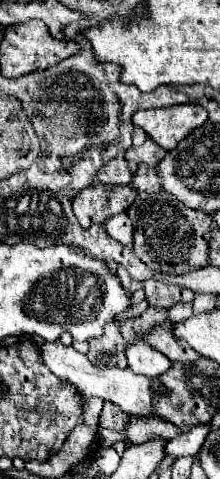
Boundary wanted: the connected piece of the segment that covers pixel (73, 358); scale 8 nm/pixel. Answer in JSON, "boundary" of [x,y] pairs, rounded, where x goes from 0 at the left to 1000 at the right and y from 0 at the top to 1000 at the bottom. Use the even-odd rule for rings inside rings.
{"boundary":[[[273,710],[200,714],[200,718],[182,718],[182,731],[191,731],[200,760],[255,785],[273,785],[282,793],[318,793],[382,831],[455,827],[473,835],[500,835],[500,839],[536,843],[591,868],[682,868],[691,864],[691,848],[682,848],[691,802],[700,802],[691,789],[627,785],[627,781],[591,777],[591,768],[573,768],[573,772],[545,772],[545,768],[445,768],[445,764],[409,760],[409,752],[382,739],[364,739],[327,722],[291,722]]]}

